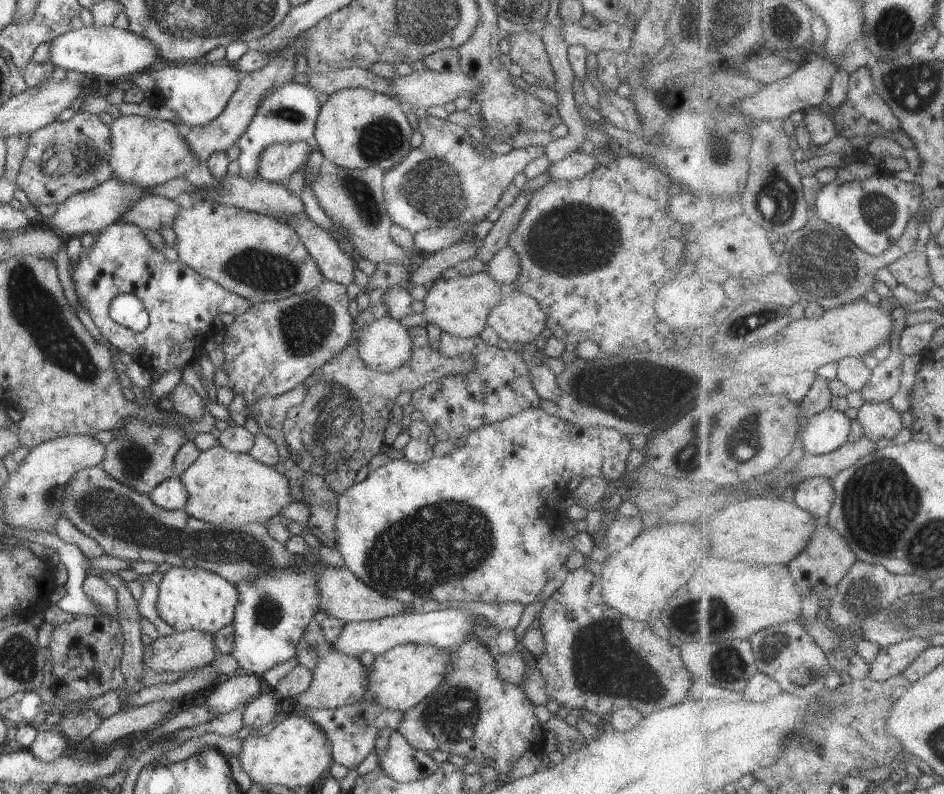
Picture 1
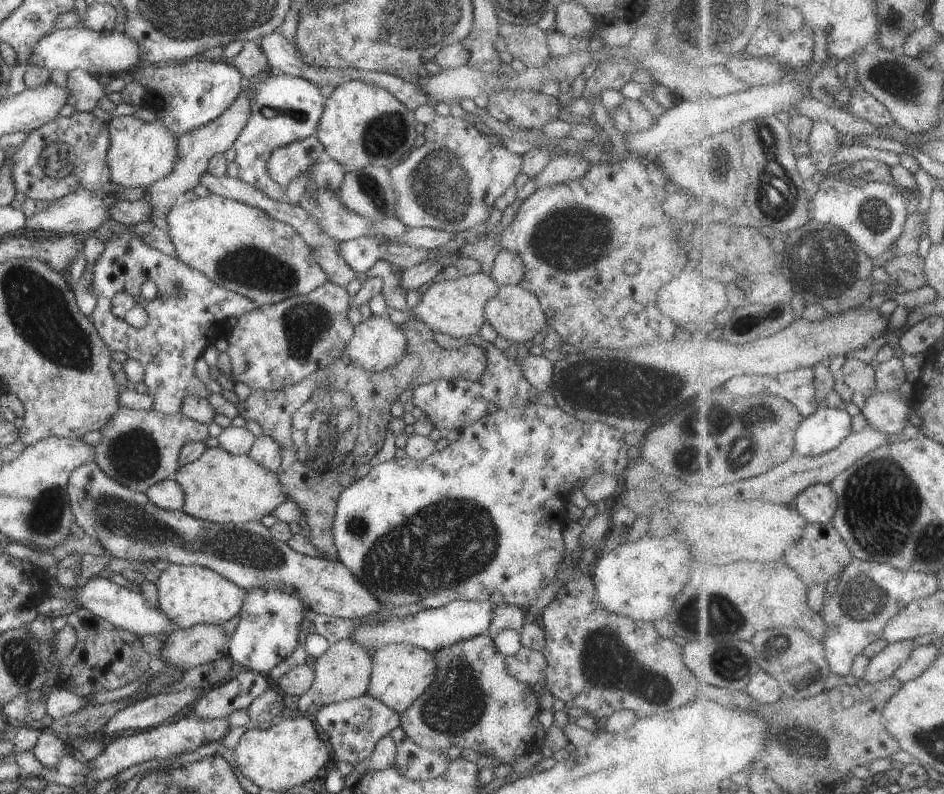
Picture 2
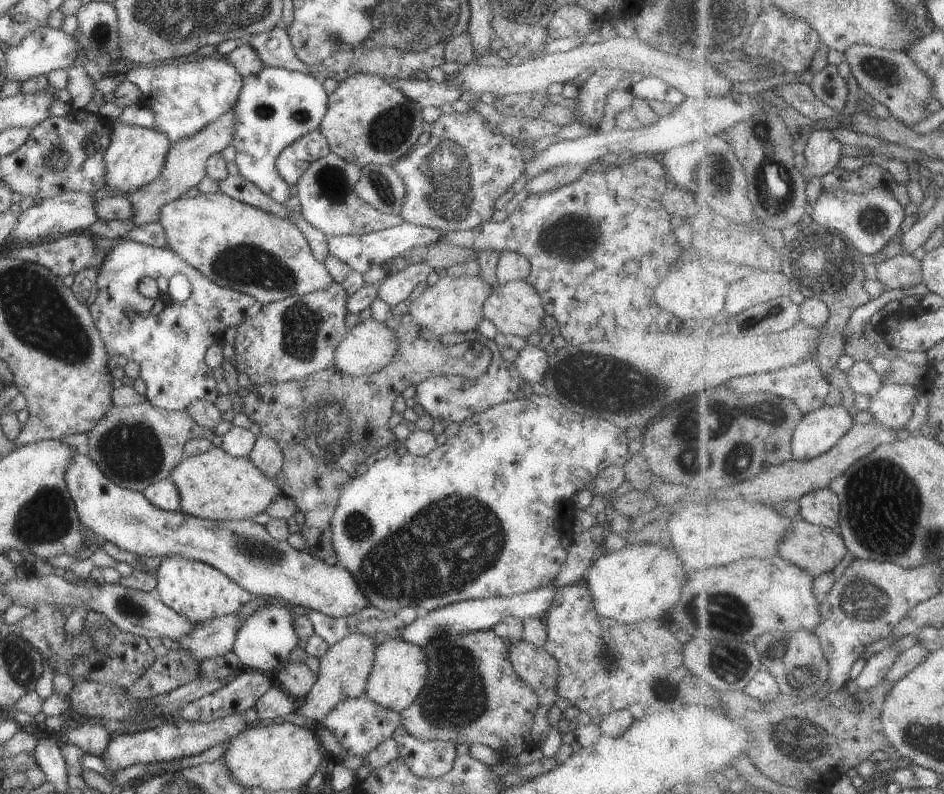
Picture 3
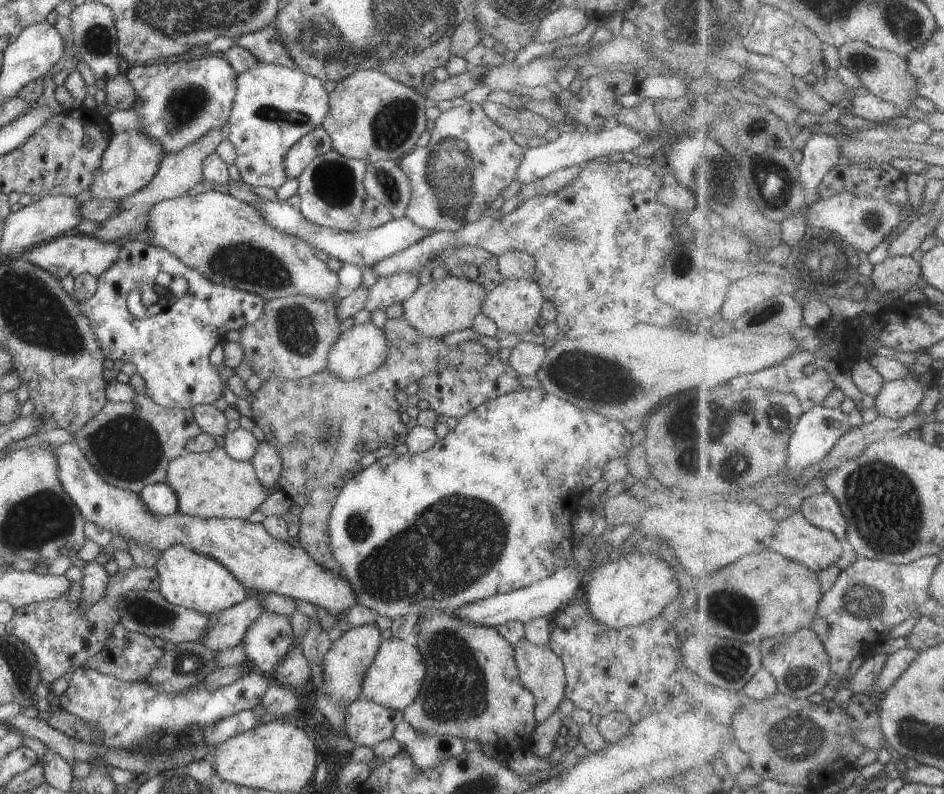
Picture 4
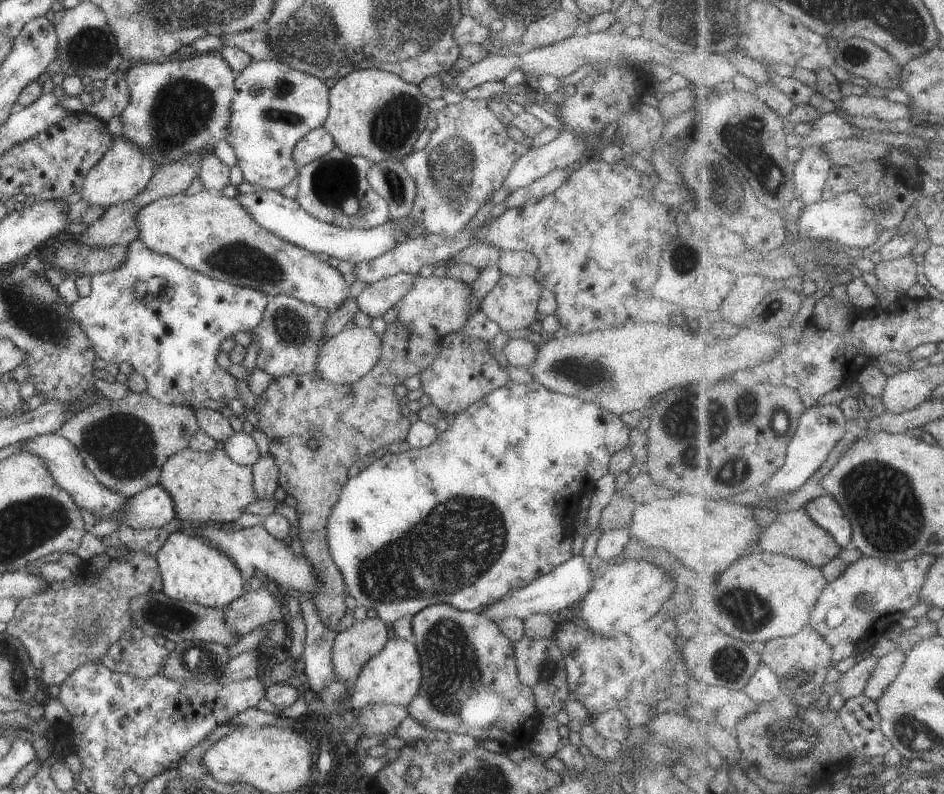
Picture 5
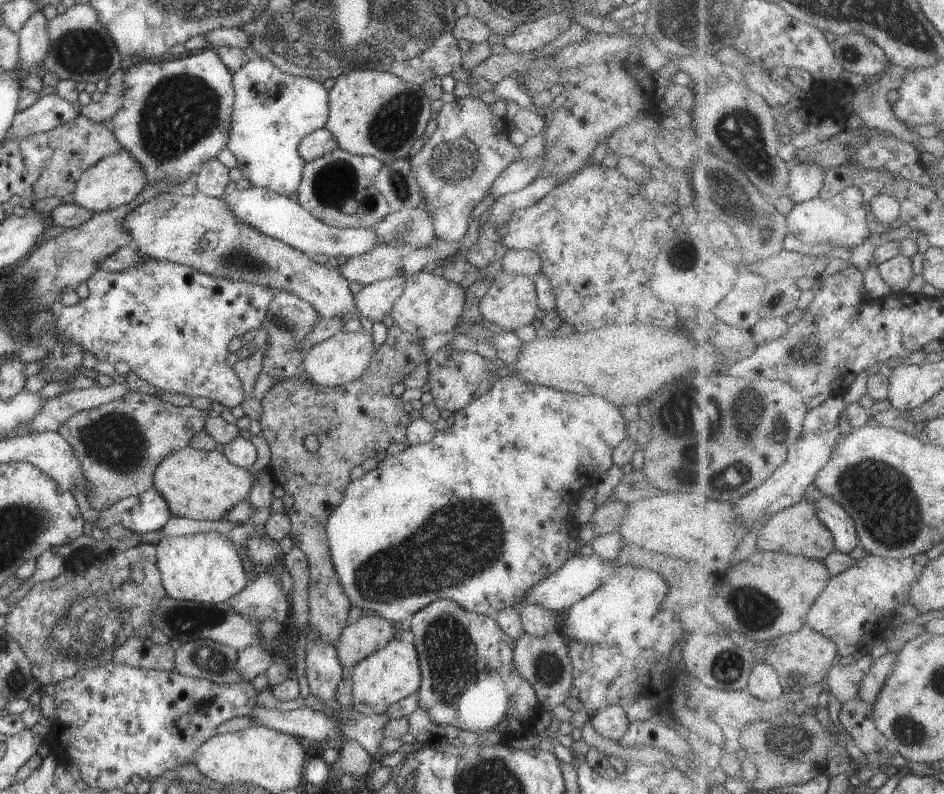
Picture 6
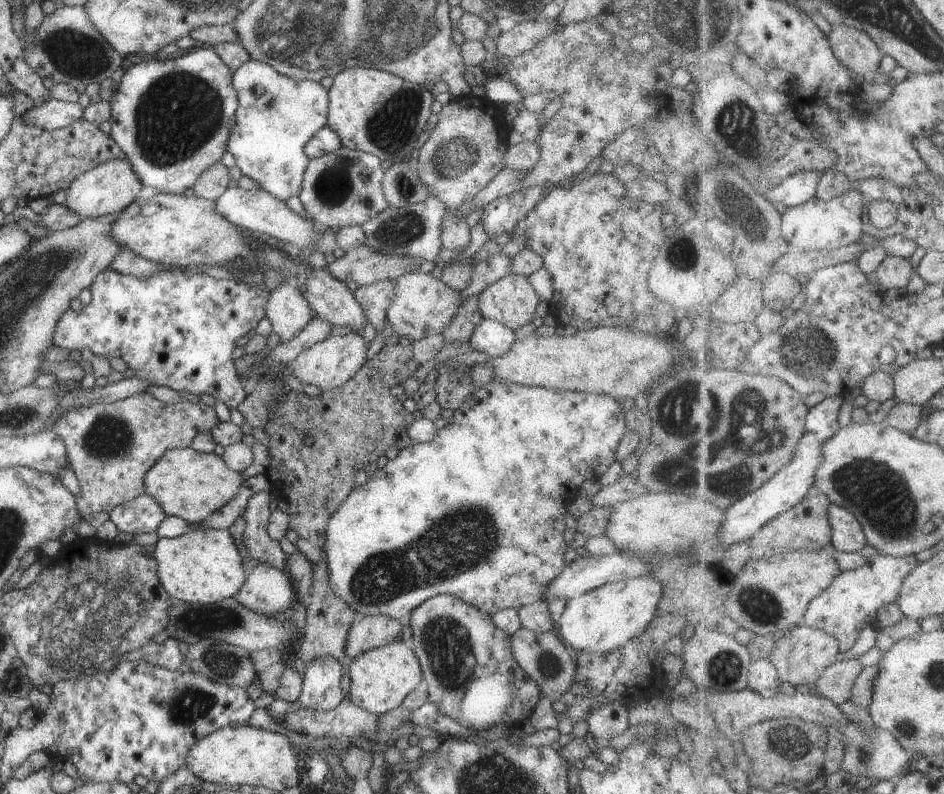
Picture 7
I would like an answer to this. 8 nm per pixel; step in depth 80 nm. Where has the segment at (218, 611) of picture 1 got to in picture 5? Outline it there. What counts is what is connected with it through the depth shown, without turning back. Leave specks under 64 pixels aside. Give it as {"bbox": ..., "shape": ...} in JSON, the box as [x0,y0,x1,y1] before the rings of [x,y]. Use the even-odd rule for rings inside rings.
{"bbox":[155,531,248,608],"shape":[[[181,531],[169,534],[156,553],[155,561],[161,574],[160,592],[172,600],[208,608],[222,608],[237,596],[241,596],[248,585],[225,552],[217,550],[217,546],[209,544],[199,536],[188,535]]]}

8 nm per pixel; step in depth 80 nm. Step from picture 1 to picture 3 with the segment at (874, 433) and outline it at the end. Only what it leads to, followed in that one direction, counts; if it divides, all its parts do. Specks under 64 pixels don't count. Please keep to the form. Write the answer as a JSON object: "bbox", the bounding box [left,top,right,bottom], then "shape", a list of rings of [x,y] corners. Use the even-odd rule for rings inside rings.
{"bbox":[870,384,921,429],"shape":[[[885,384],[877,396],[871,398],[870,415],[885,429],[906,428],[913,418],[913,408],[921,388],[911,384]]]}

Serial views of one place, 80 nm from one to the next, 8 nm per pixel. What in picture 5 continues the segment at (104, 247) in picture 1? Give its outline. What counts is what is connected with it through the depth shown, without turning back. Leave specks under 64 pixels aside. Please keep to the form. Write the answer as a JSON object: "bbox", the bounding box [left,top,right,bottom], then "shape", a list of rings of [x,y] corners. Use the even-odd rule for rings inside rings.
{"bbox":[69,238,270,410],"shape":[[[139,238],[133,240],[126,248],[127,258],[125,258],[125,262],[123,262],[119,268],[115,268],[115,270],[111,270],[111,272],[89,275],[91,292],[89,292],[89,296],[87,296],[87,298],[78,298],[76,302],[73,302],[73,304],[69,306],[69,316],[71,316],[71,320],[75,320],[75,322],[79,324],[79,328],[81,328],[81,330],[83,330],[83,334],[87,336],[87,340],[89,340],[91,350],[93,350],[93,354],[95,354],[95,356],[104,360],[107,364],[113,363],[120,365],[125,362],[132,368],[133,373],[137,373],[137,376],[143,377],[145,384],[147,385],[146,394],[149,394],[149,396],[155,398],[155,400],[171,405],[184,404],[184,407],[192,407],[194,410],[197,408],[198,404],[203,402],[203,400],[209,399],[222,402],[227,406],[233,398],[238,398],[237,380],[233,378],[233,376],[231,376],[225,368],[221,368],[216,364],[215,359],[220,352],[220,344],[224,338],[231,337],[236,332],[253,330],[253,328],[255,328],[255,326],[257,326],[257,324],[261,321],[263,310],[265,310],[265,306],[267,306],[270,297],[267,294],[263,294],[263,292],[259,292],[259,290],[253,290],[253,288],[239,287],[233,284],[227,284],[227,282],[208,278],[199,272],[183,267],[179,262],[177,262],[177,260],[173,260],[173,258],[169,258],[169,256],[149,252],[149,250],[141,244],[141,240],[139,240]],[[149,277],[157,277],[161,281],[165,280],[165,286],[167,286],[166,293],[161,296],[152,296],[152,299],[149,300],[149,302],[145,301],[145,293],[141,298],[135,298],[133,291],[135,284],[139,281],[145,282]]]}

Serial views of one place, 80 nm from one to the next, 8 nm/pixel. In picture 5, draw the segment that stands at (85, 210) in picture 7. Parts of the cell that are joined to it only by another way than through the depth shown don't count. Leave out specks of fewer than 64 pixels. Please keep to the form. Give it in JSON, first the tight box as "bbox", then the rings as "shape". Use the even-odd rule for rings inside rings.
{"bbox":[78,137,155,209],"shape":[[[117,137],[113,146],[101,156],[89,173],[85,174],[78,191],[80,198],[89,206],[101,206],[104,209],[125,200],[131,200],[145,188],[147,182],[153,177],[155,169],[153,160],[144,151],[141,152],[135,144]]]}

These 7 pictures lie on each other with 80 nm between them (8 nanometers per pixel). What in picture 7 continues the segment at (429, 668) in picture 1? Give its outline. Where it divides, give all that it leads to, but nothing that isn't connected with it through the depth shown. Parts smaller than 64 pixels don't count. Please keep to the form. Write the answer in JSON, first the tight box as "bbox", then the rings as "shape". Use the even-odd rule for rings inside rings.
{"bbox":[344,640,422,715],"shape":[[[399,640],[360,653],[349,661],[345,671],[349,676],[349,687],[344,694],[356,708],[370,714],[380,715],[401,707],[405,696],[422,680],[421,668],[415,654]]]}

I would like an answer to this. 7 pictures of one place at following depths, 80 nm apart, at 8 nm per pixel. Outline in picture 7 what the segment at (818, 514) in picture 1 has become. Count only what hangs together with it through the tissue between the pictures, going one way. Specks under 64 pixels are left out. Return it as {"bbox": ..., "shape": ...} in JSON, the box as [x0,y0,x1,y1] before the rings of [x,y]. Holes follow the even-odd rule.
{"bbox":[829,503,869,553],"shape":[[[832,503],[829,506],[829,524],[833,528],[832,545],[836,551],[858,553],[869,544],[863,524],[848,509]]]}

